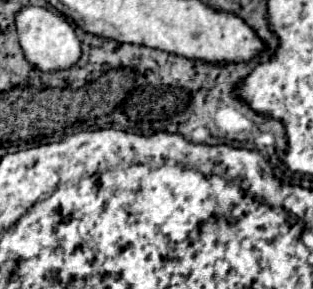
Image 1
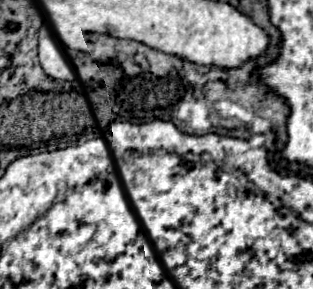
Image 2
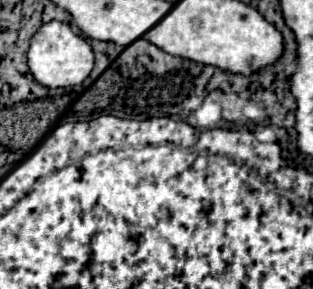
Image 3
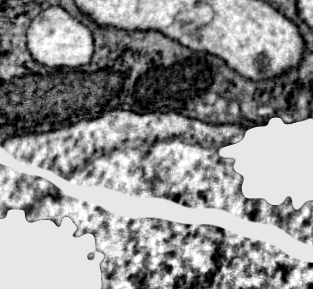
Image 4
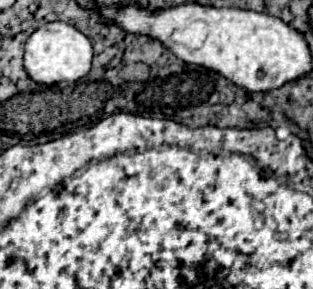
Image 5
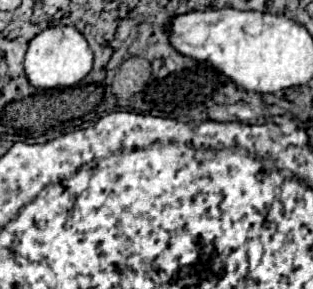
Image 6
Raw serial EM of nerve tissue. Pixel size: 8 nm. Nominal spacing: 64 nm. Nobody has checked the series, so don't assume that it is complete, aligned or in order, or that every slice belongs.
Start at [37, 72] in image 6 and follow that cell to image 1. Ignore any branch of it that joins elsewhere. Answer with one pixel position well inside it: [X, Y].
[50, 44]

